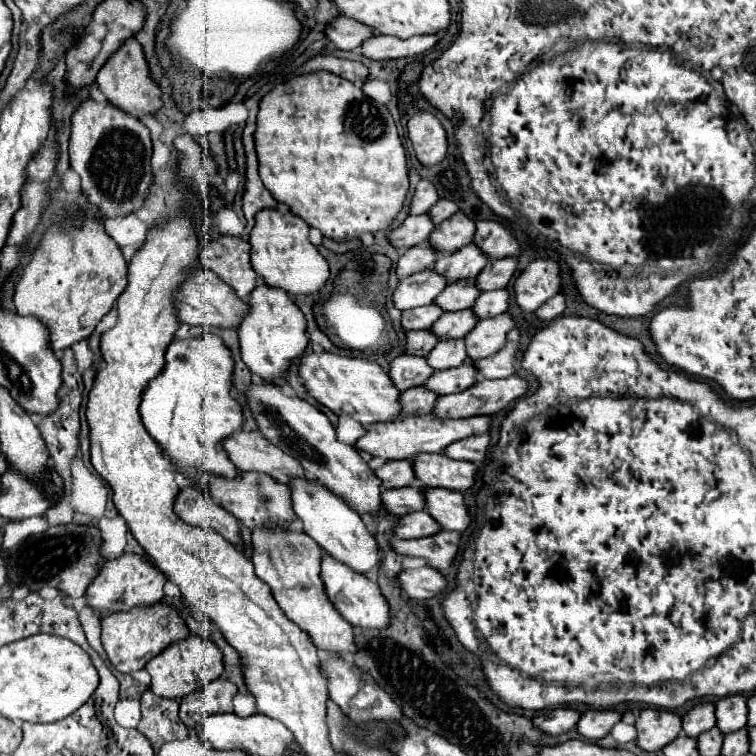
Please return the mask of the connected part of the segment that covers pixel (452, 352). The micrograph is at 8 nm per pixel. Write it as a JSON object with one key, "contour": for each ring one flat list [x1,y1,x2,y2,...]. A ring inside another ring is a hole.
{"contour":[[450,339,450,341,440,341,428,355,428,363,432,363,432,367,436,371,442,369,452,369,464,363,466,359,466,343,464,339]]}

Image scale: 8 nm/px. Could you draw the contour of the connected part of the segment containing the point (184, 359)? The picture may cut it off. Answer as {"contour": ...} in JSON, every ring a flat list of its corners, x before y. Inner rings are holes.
{"contour":[[200,335,198,339,176,339,170,343,166,351,166,365,158,377,154,377,142,393,140,417,148,433,160,443,166,455,172,459,178,473,182,473,188,481,198,479,202,471,208,475,236,475,236,467,230,463,228,453,222,449,222,441,234,435,244,425,244,413,240,403,230,395,234,379,234,359,232,351,226,343,216,335]]}

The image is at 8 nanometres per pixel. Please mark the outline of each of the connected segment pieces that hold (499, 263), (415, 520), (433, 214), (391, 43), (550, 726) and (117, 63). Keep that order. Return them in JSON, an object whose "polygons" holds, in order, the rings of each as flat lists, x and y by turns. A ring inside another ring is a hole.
{"polygons":[[[508,257,508,259,490,259,488,265,484,267,484,271,480,271,480,275,476,277,478,287,482,291,492,291,492,289,500,289,506,287,508,281,512,279,512,275,518,269,518,259,516,257]],[[428,511,408,513,394,527,396,537,400,539,420,539,422,537,436,535,440,529,442,529,440,523,436,523,436,519,432,519,432,515]],[[440,199,440,201,428,211,428,215,430,215,430,219,434,219,436,225,440,225,444,219,448,219,450,215,454,215,456,211,458,211,456,201,452,201,452,199]],[[376,35,362,45,362,53,368,59,398,59,412,57,430,51,440,41,440,35,418,35,410,39]],[[556,707,556,709,548,709,540,713,538,717,534,717,534,723,536,727,540,727,542,731,550,735,560,735,576,727,578,719,580,719,580,711,570,709,570,707]],[[128,39,128,41,122,43,122,47,100,69,100,73,96,77,96,83,114,107,122,109,124,113,128,113,136,119,142,119,144,115,156,115,164,107,162,89,150,77,150,69,148,69,148,63,144,59,142,45,136,39]]]}

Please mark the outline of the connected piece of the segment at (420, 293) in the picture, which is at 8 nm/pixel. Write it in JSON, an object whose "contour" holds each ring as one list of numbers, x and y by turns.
{"contour":[[426,269,414,275,400,279,392,299,398,309,414,309,428,303,434,303,436,295,440,295,448,285,448,279,434,269]]}

